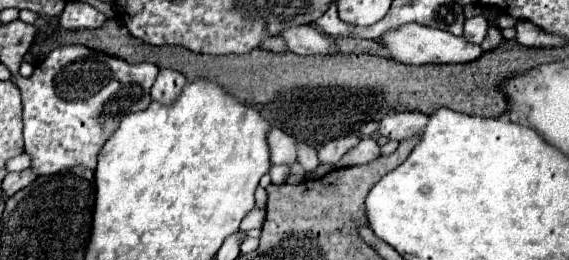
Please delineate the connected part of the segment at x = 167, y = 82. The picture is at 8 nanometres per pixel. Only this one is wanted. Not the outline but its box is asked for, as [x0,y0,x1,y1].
[152,68,186,102]

